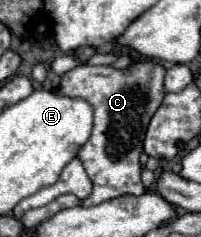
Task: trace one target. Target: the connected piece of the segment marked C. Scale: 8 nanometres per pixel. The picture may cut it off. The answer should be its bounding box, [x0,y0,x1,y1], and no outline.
[59,61,165,207]

